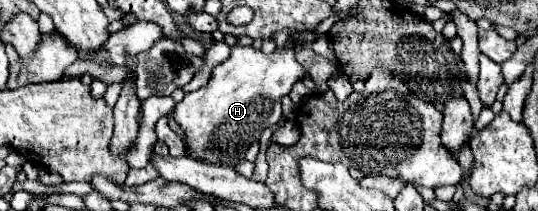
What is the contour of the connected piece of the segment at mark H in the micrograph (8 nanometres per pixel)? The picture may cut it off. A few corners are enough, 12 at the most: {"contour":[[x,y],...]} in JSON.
{"contour":[[234,46],[174,108],[192,158],[236,166],[308,70]]}

